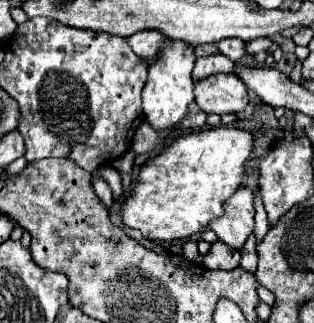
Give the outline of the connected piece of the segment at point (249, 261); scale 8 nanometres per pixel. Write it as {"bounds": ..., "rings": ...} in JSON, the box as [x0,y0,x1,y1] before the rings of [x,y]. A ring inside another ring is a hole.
{"bounds":[240,233,258,273],"rings":[[[254,233],[248,239],[248,245],[244,245],[244,249],[240,253],[242,253],[240,267],[244,267],[246,271],[254,273],[256,271],[256,265],[258,265],[258,251],[256,251],[256,237],[254,237]]]}

